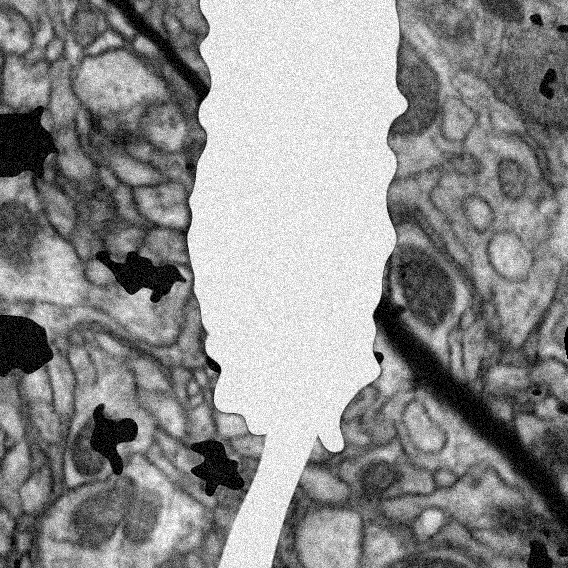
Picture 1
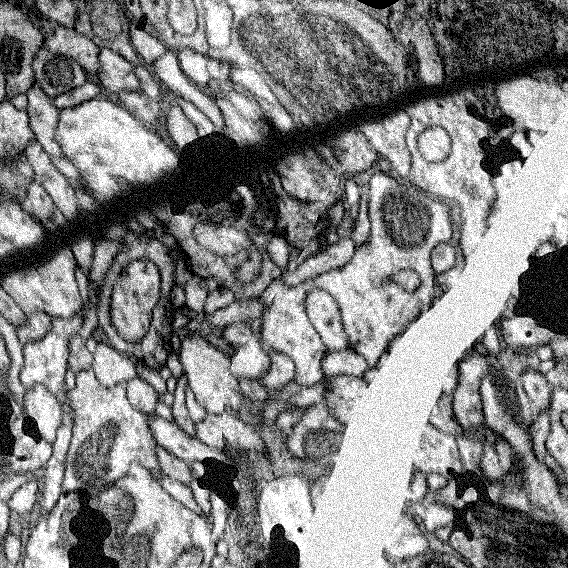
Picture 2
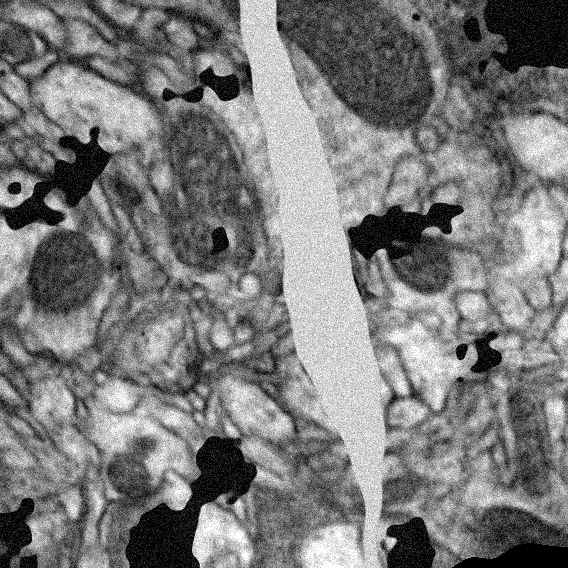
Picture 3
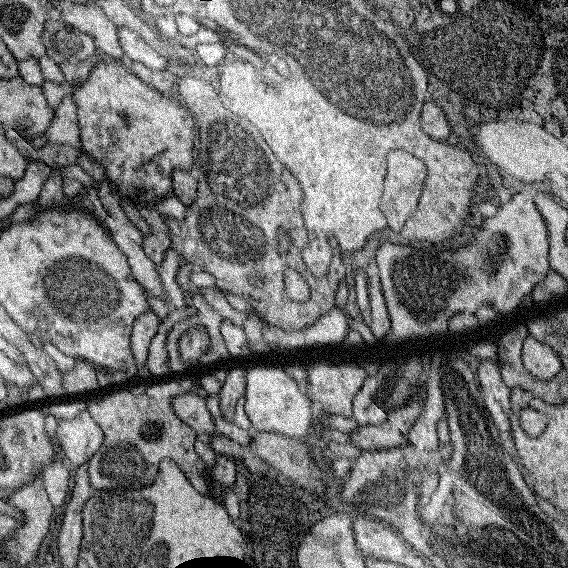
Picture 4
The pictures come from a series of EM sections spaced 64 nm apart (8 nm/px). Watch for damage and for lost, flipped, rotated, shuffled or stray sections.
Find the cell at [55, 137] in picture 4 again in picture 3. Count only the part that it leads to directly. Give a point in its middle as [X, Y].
[35, 119]

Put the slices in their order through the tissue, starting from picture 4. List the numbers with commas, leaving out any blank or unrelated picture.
4, 3, 2, 1

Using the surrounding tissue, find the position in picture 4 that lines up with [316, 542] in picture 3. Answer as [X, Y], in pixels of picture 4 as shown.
[308, 539]

